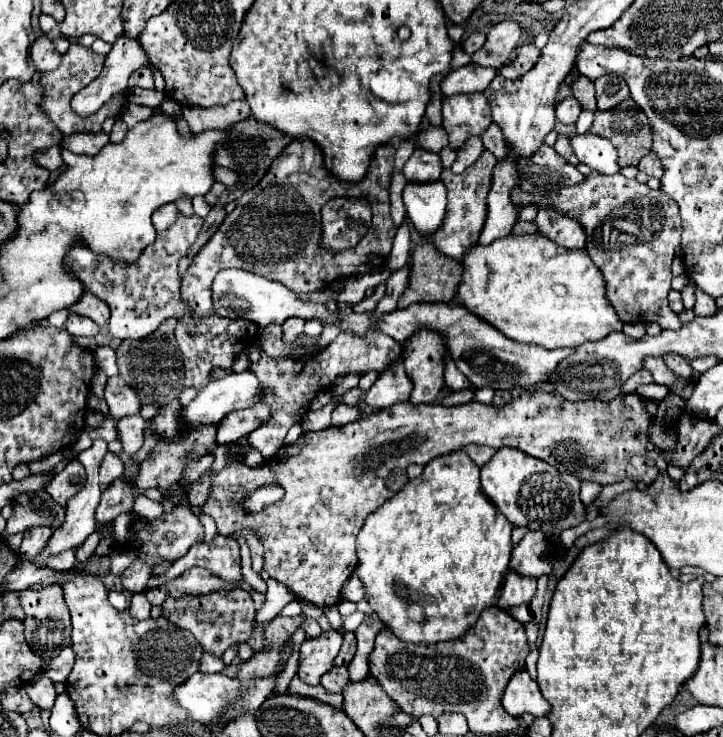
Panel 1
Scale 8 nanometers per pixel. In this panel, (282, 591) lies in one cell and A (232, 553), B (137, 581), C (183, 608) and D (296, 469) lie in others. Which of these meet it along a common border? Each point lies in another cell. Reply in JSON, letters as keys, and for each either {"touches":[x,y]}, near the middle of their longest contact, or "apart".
{"A":"apart","B":"apart","C":{"touches":[254,618]},"D":{"touches":[284,585]}}

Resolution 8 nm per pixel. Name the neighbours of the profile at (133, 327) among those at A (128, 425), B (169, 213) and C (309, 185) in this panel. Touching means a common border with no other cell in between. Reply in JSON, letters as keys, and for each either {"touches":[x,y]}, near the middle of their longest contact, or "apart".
{"A":"apart","B":{"touches":[170,224]},"C":{"touches":[184,301]}}

